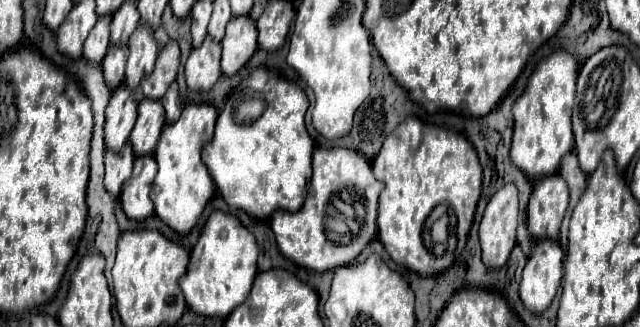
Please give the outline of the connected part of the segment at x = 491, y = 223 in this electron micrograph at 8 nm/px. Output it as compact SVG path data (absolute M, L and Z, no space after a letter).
M503 185L489 199L479 227L485 267L501 269L507 263L511 249L515 247L517 213L519 213L517 189L513 185Z

